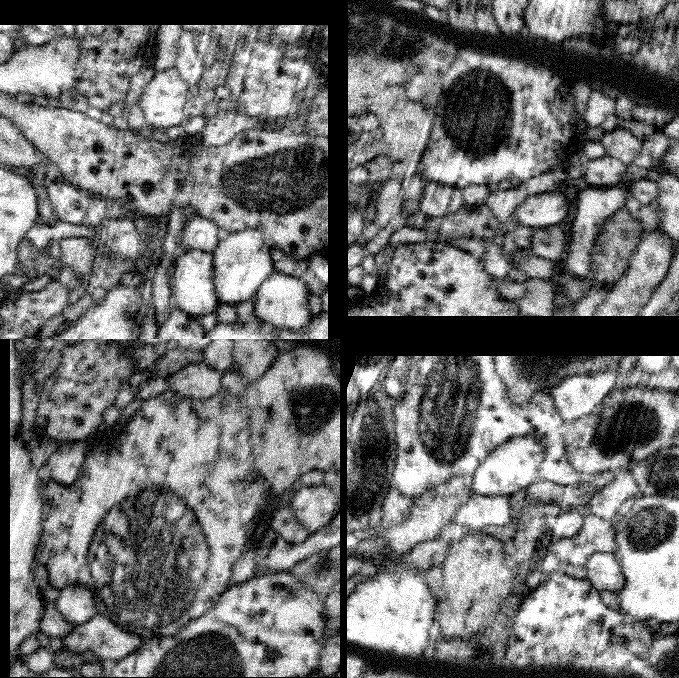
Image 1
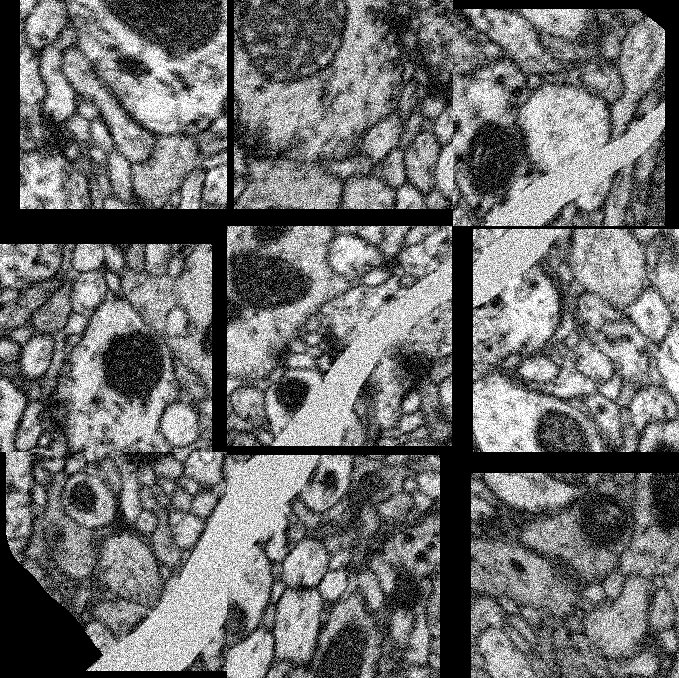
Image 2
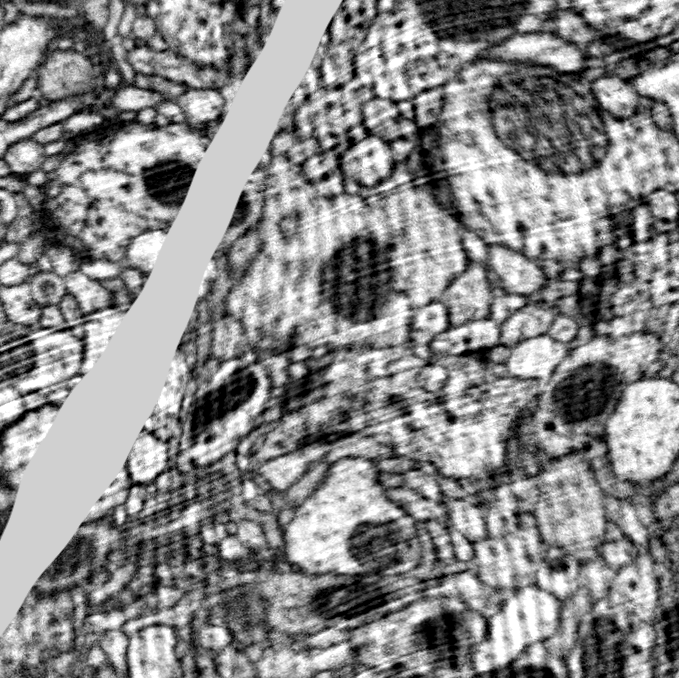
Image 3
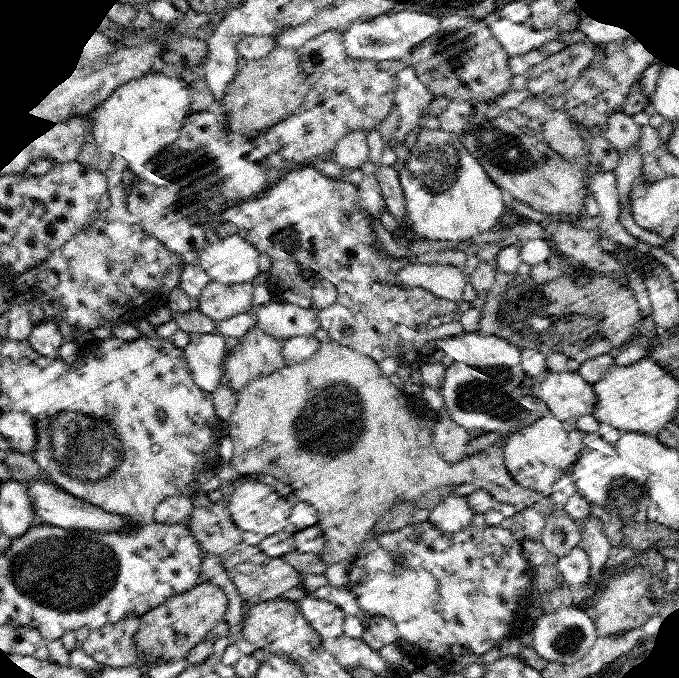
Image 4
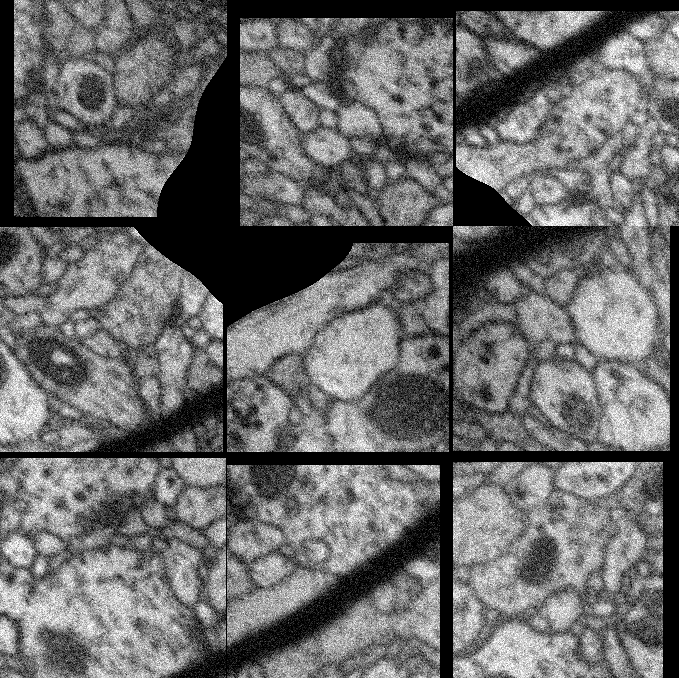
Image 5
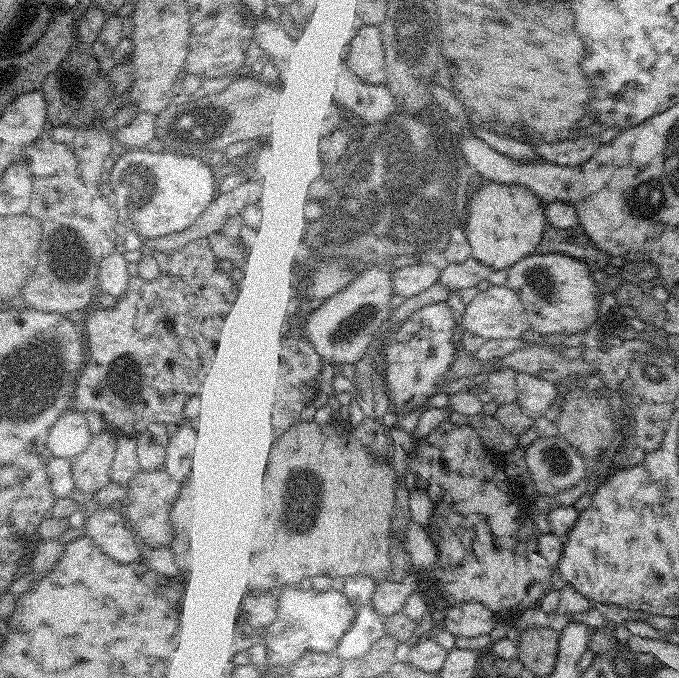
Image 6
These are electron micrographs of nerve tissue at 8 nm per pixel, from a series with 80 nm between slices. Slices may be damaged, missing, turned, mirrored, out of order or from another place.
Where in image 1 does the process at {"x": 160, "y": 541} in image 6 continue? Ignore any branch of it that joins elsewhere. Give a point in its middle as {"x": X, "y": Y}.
{"x": 252, "y": 346}

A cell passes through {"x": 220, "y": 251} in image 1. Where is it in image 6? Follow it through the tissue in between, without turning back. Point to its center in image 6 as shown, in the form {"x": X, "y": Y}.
{"x": 504, "y": 225}

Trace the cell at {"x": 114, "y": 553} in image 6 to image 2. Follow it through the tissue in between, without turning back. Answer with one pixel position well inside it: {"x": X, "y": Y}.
{"x": 385, "y": 136}

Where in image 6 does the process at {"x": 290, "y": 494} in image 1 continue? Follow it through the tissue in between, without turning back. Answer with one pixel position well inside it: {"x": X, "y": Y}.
{"x": 309, "y": 622}

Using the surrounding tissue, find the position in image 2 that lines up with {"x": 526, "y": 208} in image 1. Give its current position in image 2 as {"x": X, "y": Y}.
{"x": 45, "y": 355}

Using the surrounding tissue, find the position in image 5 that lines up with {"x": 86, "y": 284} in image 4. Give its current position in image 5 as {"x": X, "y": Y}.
{"x": 56, "y": 484}

